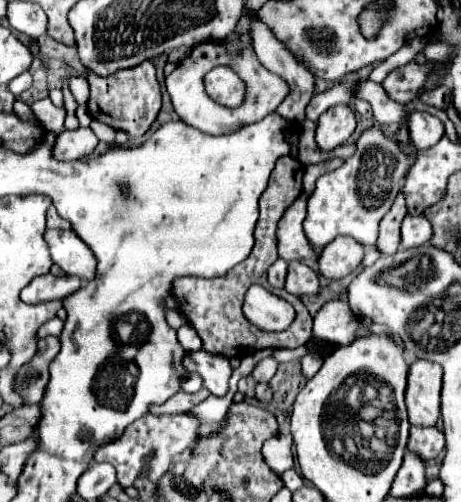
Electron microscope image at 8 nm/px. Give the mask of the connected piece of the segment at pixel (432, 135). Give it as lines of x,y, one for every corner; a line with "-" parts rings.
415,111
407,117
407,129
409,129
409,139
415,143
417,149
429,149
445,135
443,123
431,113
423,111

